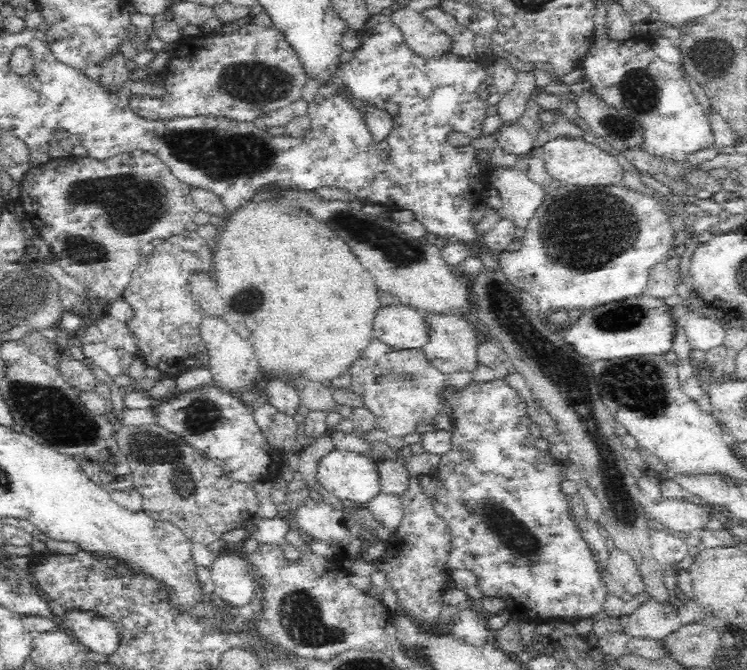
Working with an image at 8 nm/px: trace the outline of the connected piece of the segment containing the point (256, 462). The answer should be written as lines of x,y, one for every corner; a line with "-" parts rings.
207,384
163,399
156,410
155,422
180,436
238,482
272,481
284,465
283,452
270,446
256,424
253,415
256,404
248,406
233,391

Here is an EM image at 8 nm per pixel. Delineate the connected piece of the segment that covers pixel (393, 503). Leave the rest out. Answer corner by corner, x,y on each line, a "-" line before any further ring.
380,493
364,506
372,513
376,521
382,523
392,534
402,522
404,509
401,497
388,493

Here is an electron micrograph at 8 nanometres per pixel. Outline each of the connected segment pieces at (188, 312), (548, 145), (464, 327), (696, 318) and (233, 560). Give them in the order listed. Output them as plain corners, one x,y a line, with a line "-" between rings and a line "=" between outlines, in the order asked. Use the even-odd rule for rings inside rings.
188,230
167,238
161,244
156,245
149,255
141,257
139,266
133,272
131,281
123,293
123,298
134,307
134,318
127,320
126,323
136,337
138,356
147,366
155,367
161,375
177,376
190,366
209,362
207,348
200,332
203,310
193,297
188,281
188,276
194,272
213,273
214,248
208,247
205,242
206,240
198,236
196,231
189,232
=
570,137
551,138
541,147
545,168
550,177
560,184
575,186
615,186
622,184
625,170
618,159
612,154
597,148
594,143
589,143
581,138
=
422,313
429,323
430,340
422,348
426,358
429,358
438,370
448,376
454,372
472,372
478,366
477,350
480,339
477,338
470,323
464,317
435,316
434,313
=
688,306
688,314
681,319
681,324
691,350
708,352
724,342
725,332
721,321
700,316
692,306
=
222,553
208,567
214,594
232,608
246,606
254,596
257,574
245,557

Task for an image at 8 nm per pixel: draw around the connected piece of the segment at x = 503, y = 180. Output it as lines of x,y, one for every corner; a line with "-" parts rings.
495,167
490,177
491,186
498,189
502,199
501,217
514,222
517,228
528,229
538,206
547,196
546,188
514,168

